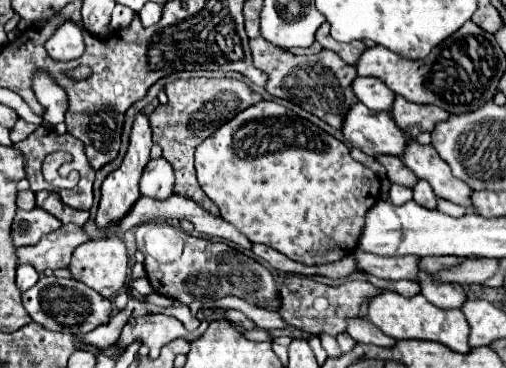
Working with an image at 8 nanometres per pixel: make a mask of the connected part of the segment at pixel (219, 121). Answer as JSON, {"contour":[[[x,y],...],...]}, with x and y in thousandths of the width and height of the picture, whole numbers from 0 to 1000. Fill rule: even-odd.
{"contour":[[[350,215],[342,226],[326,231],[326,253],[334,264],[330,285],[314,285],[302,313],[294,318],[298,351],[302,351],[302,389],[310,389],[322,405],[322,427],[342,448],[346,459],[346,524],[374,535],[389,546],[401,568],[433,590],[429,557],[397,519],[397,503],[389,497],[385,481],[385,454],[381,454],[381,421],[389,394],[397,394],[425,351],[433,351],[441,334],[460,323],[468,307],[480,296],[520,274],[512,253],[492,242],[480,220],[472,215]]]}

